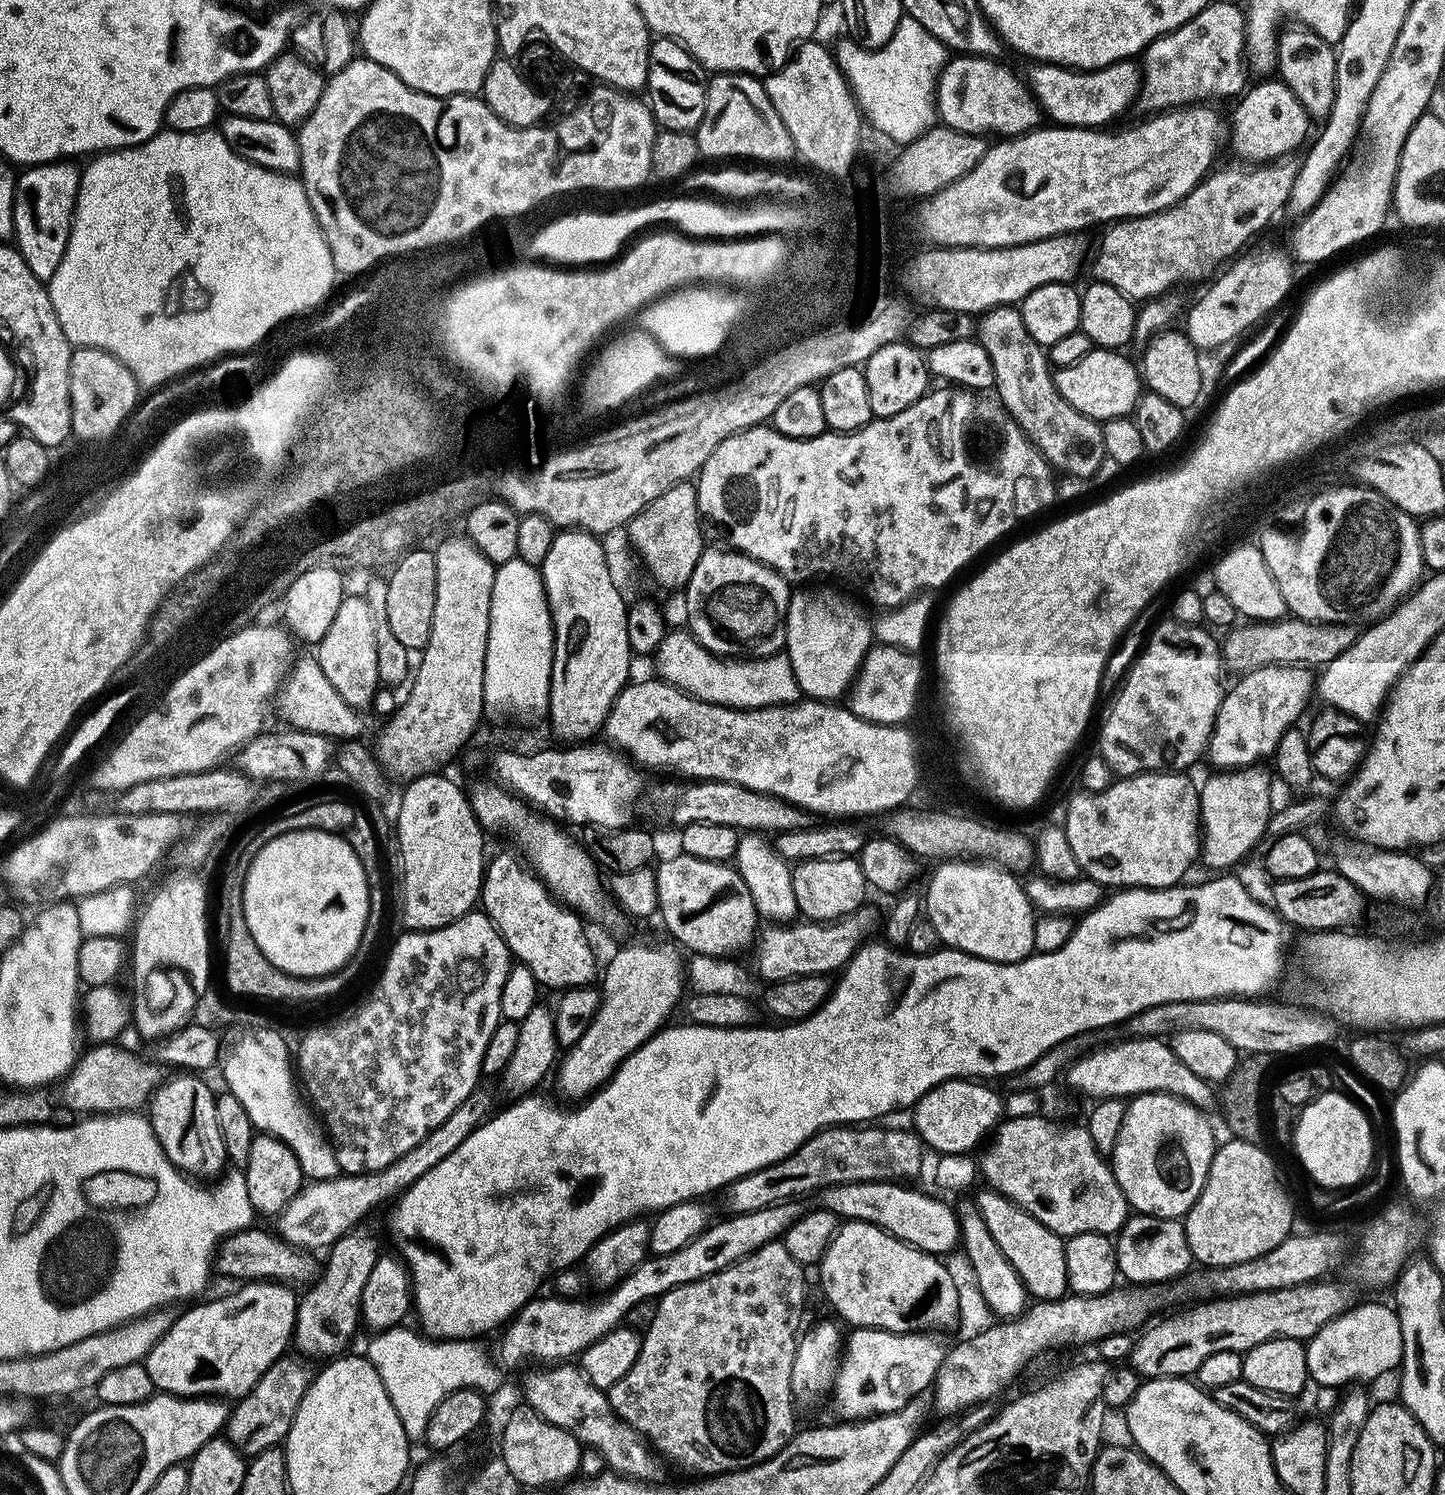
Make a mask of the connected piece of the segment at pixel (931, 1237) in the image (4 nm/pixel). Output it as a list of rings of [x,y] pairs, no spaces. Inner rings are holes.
[[[864,1181],[862,1183],[836,1184],[821,1188],[819,1207],[833,1212],[841,1221],[861,1220],[878,1226],[901,1241],[928,1255],[943,1256],[961,1239],[960,1223],[953,1207],[922,1192],[904,1188],[901,1183],[888,1181]]]

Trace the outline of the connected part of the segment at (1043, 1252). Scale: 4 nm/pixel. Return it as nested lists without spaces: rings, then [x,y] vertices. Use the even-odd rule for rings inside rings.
[[[984,1190],[980,1197],[975,1197],[974,1203],[994,1242],[1020,1276],[1027,1291],[1040,1302],[1061,1299],[1069,1291],[1065,1241],[1061,1236],[1052,1233],[1038,1218],[1032,1217],[1028,1211],[1000,1196],[996,1191]]]

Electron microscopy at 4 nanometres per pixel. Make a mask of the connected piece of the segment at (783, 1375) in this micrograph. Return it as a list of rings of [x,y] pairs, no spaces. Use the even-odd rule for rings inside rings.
[[[782,1242],[763,1244],[750,1256],[745,1256],[742,1260],[728,1265],[728,1267],[718,1270],[709,1276],[703,1276],[700,1280],[695,1280],[689,1284],[683,1284],[677,1288],[671,1288],[665,1292],[657,1301],[657,1308],[648,1328],[643,1329],[640,1352],[622,1378],[614,1382],[614,1386],[607,1389],[608,1400],[612,1404],[612,1409],[617,1415],[628,1423],[639,1437],[645,1441],[655,1451],[660,1451],[659,1455],[665,1461],[673,1460],[680,1468],[685,1468],[688,1472],[697,1472],[695,1475],[700,1478],[719,1476],[721,1472],[733,1472],[732,1466],[732,1432],[756,1432],[752,1424],[760,1420],[764,1424],[764,1408],[757,1408],[756,1400],[788,1400],[789,1394],[794,1392],[793,1368],[795,1366],[795,1356],[798,1343],[798,1332],[796,1327],[800,1324],[800,1311],[804,1308],[804,1272],[805,1269],[786,1250]]]

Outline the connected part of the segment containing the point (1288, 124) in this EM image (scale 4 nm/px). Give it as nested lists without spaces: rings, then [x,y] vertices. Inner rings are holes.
[[[1279,78],[1261,79],[1251,88],[1252,85],[1235,101],[1236,109],[1232,112],[1226,140],[1232,143],[1232,152],[1236,155],[1233,157],[1244,162],[1266,164],[1295,153],[1310,127],[1306,110],[1298,98]]]

